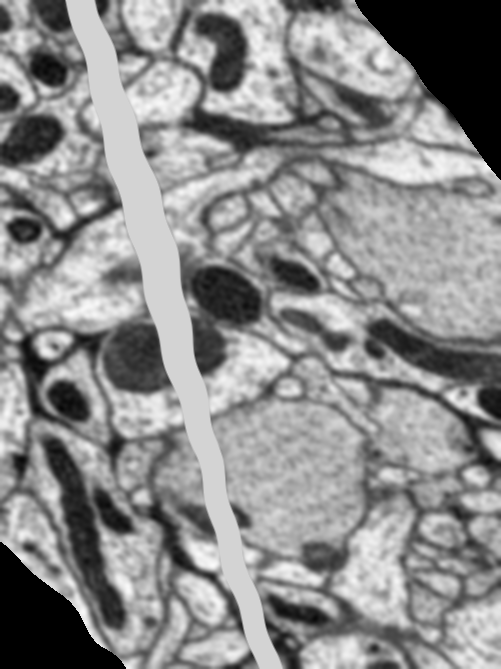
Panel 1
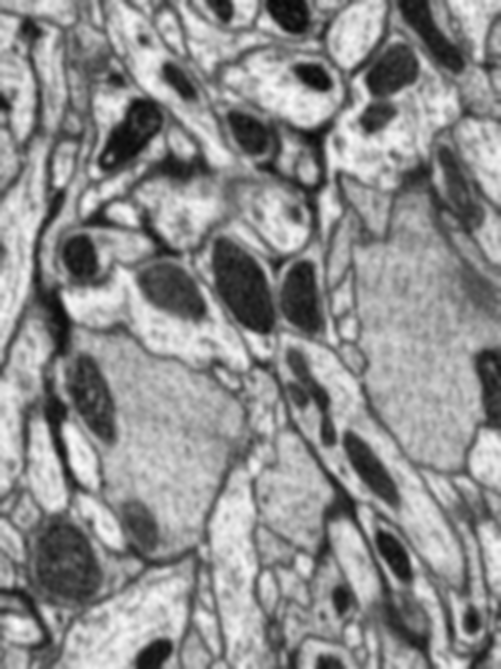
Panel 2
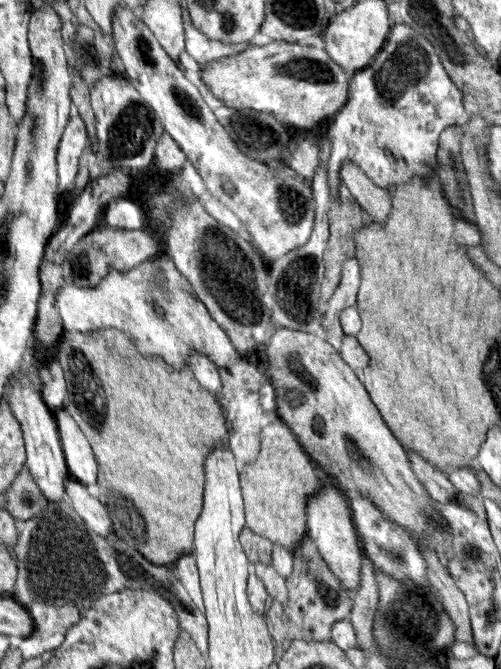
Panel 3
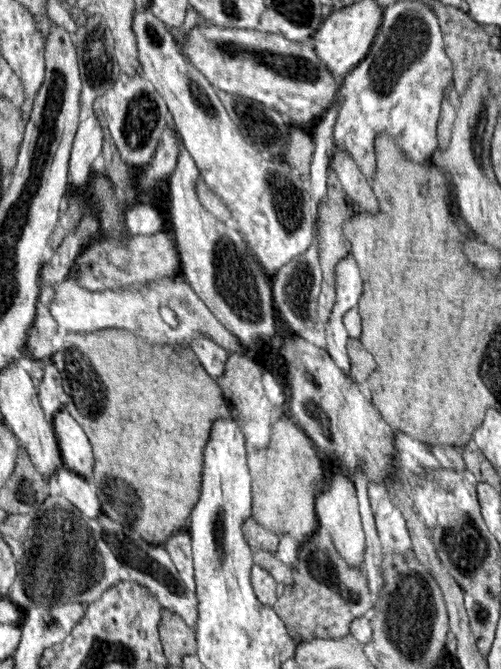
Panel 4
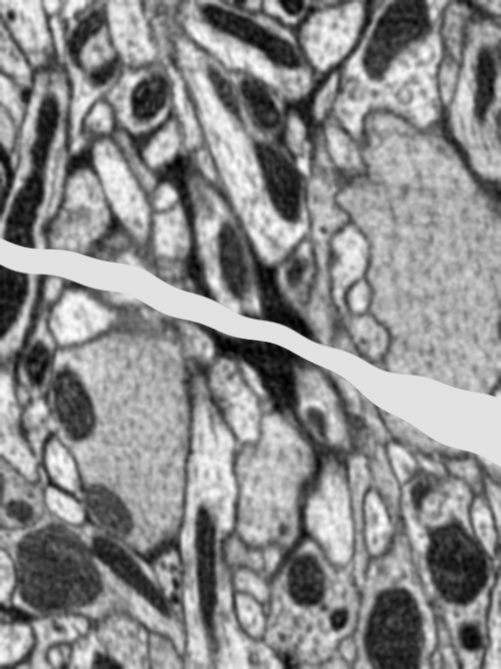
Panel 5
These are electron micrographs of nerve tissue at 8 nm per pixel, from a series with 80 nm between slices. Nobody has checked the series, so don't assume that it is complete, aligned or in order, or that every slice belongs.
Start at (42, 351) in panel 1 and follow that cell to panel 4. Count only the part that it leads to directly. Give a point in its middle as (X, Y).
(143, 220)

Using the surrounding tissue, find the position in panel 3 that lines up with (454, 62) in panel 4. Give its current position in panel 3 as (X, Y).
(456, 85)

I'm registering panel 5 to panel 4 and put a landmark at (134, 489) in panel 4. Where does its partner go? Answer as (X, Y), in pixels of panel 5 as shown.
(124, 510)

